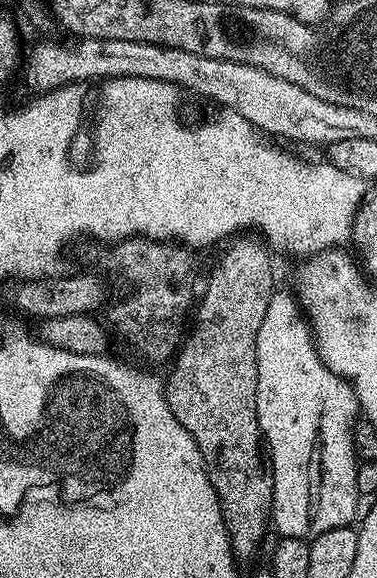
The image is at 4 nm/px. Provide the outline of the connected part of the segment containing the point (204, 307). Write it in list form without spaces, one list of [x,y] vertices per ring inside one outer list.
[[[247,235],[236,236],[226,246],[228,249],[224,251],[223,258],[216,263],[215,270],[207,281],[203,302],[200,305],[198,302],[197,312],[193,317],[195,330],[186,334],[170,366],[172,369],[167,381],[165,377],[169,411],[173,411],[177,423],[181,423],[185,431],[189,431],[189,435],[201,451],[207,474],[216,495],[219,496],[223,518],[227,524],[227,534],[231,540],[231,551],[240,562],[249,560],[258,551],[272,520],[274,479],[265,460],[264,435],[259,429],[257,417],[257,335],[261,323],[264,322],[265,311],[269,308],[269,301],[277,290],[275,269],[271,266],[272,254],[268,246],[264,242],[263,246],[261,242],[243,236]]]

